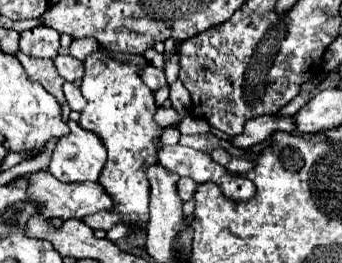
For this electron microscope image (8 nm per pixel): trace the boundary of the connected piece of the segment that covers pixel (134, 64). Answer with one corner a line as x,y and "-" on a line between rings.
98,47
84,59
86,75
82,79
82,95
88,105
82,111
80,125
88,131
94,131
108,147
108,161
102,169
98,183
116,199
116,211
122,215
122,223
136,227
128,241
136,247
144,247
146,243
146,221
148,221
148,179
146,167
156,161
154,137
162,135
162,127
158,127
152,117
156,113
154,93
142,83
140,71
148,67
144,55
120,55
112,53
104,47

